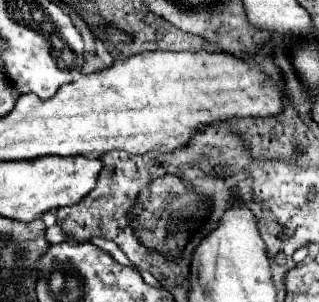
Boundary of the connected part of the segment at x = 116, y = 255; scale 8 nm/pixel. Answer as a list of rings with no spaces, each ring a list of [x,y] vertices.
[[[98,237],[92,238],[89,241],[98,246],[100,249],[108,252],[114,260],[120,262],[120,264],[124,265],[124,263],[131,263],[127,256],[120,250],[120,248],[118,248],[116,243]]]

